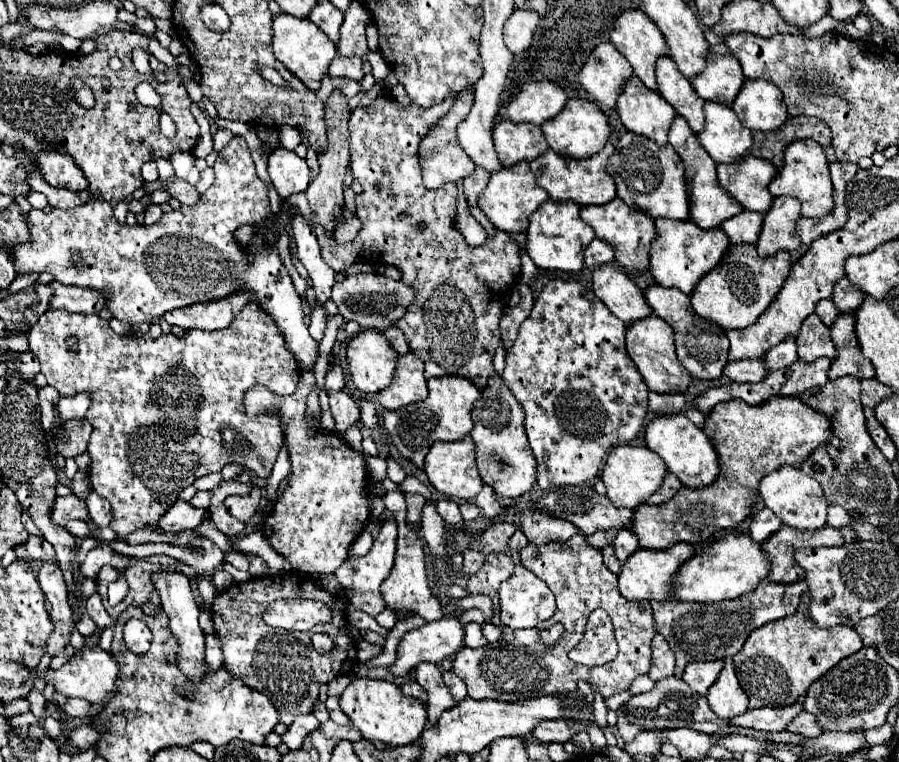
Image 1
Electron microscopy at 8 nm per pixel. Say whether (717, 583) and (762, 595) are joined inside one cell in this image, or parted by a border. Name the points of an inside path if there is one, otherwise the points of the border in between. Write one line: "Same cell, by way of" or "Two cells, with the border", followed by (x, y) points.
Two cells, with the border (670, 597), (675, 602), (717, 603), (736, 599), (736, 597), (751, 593), (758, 587), (762, 579), (767, 578)

